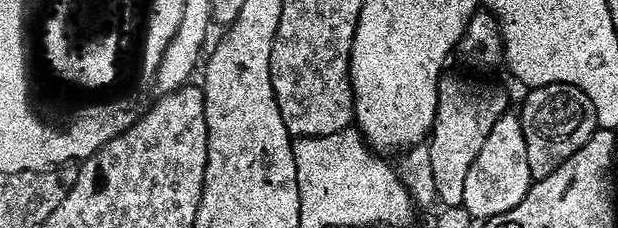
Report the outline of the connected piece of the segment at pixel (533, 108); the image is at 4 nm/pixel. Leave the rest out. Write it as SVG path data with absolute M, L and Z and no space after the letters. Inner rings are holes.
M541 86L530 91L527 103L521 109L523 131L525 132L525 148L529 148L529 168L532 179L548 178L565 164L599 129L597 112L585 96L572 86Z

